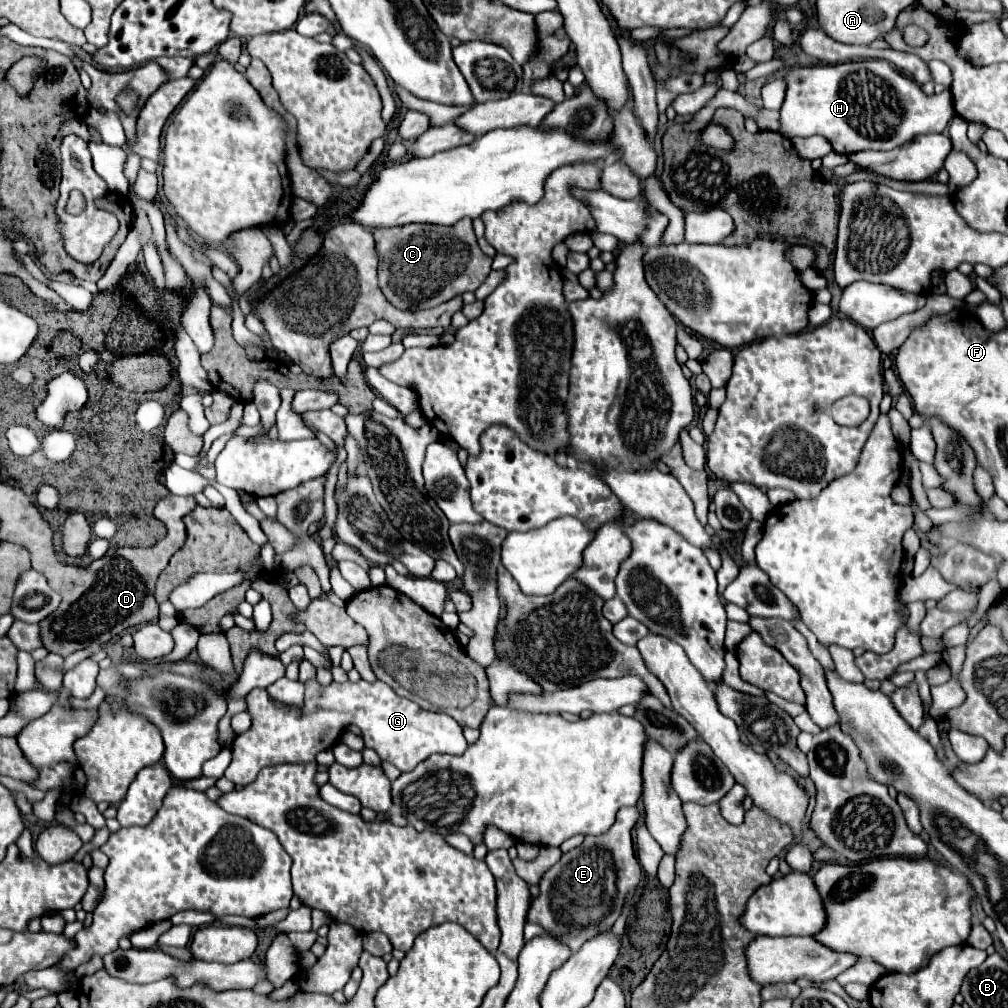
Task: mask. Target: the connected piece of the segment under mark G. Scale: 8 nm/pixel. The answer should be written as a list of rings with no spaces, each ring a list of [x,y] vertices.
[[[311,678],[305,682],[303,706],[277,702],[267,694],[267,690],[259,688],[249,692],[245,702],[247,714],[251,716],[251,728],[235,736],[231,744],[233,760],[225,770],[225,778],[237,786],[251,784],[265,766],[313,762],[321,750],[329,750],[337,744],[343,730],[351,724],[361,728],[365,746],[373,748],[381,760],[389,760],[401,772],[413,770],[431,754],[463,754],[467,750],[463,730],[451,716],[423,710],[419,704],[397,696],[391,686],[381,680],[359,680],[355,684],[331,682],[329,686],[319,686],[317,678]]]

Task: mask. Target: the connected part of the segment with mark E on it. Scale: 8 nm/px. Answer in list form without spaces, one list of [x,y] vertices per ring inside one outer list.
[[[623,808],[617,812],[615,824],[601,836],[585,836],[585,842],[563,854],[539,880],[539,896],[531,898],[527,922],[539,924],[547,934],[559,938],[571,952],[583,942],[611,930],[625,908],[627,894],[635,892],[641,880],[641,866],[633,850],[631,828],[639,818],[639,810]]]

